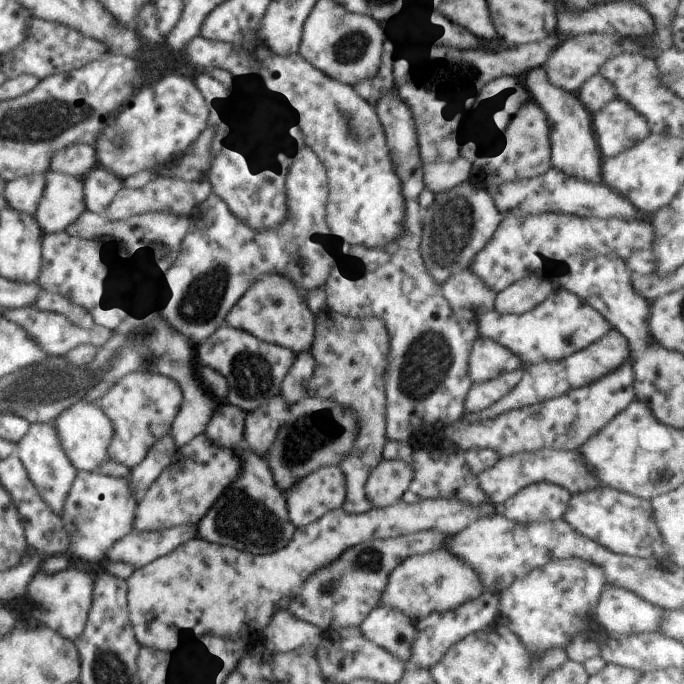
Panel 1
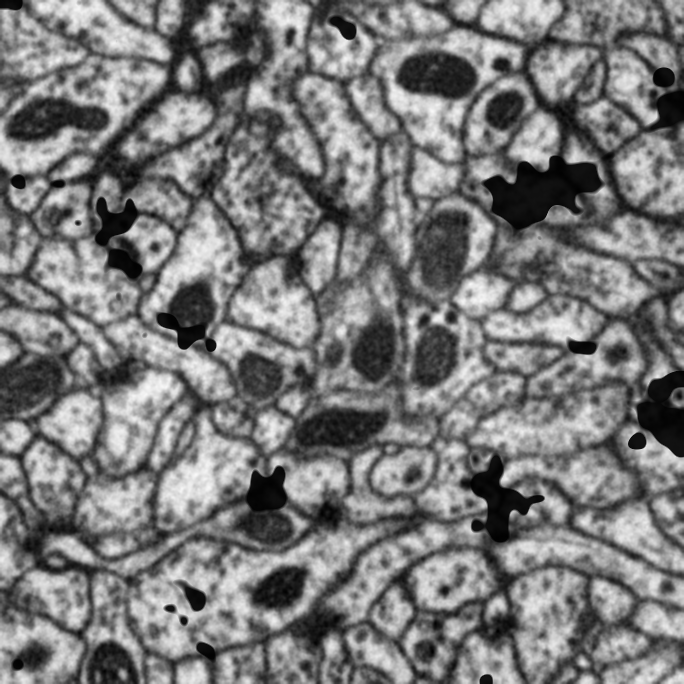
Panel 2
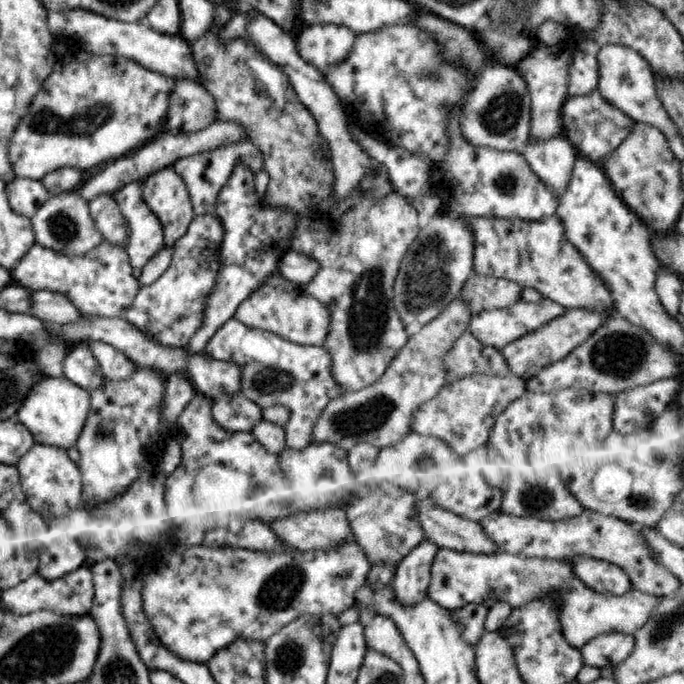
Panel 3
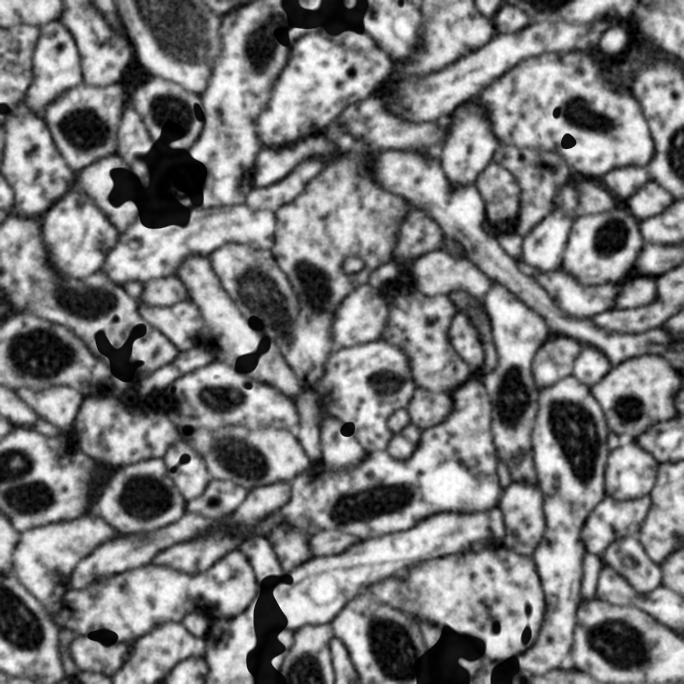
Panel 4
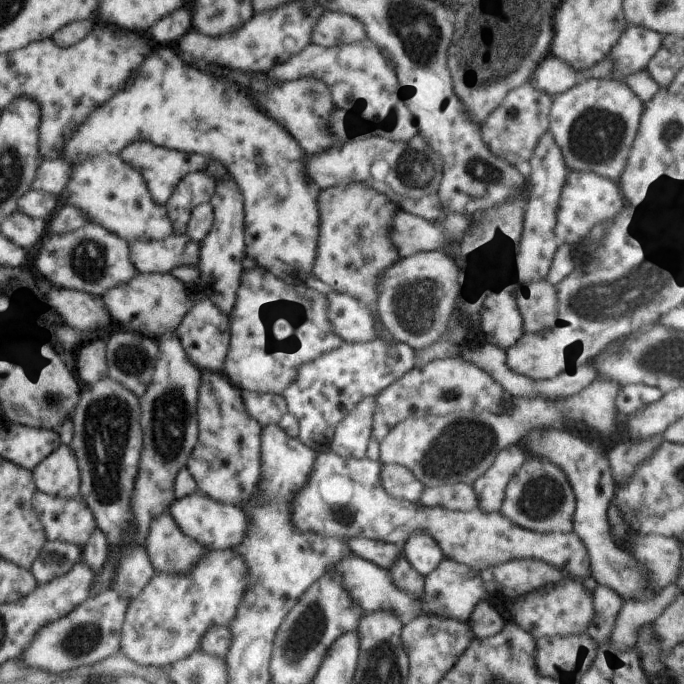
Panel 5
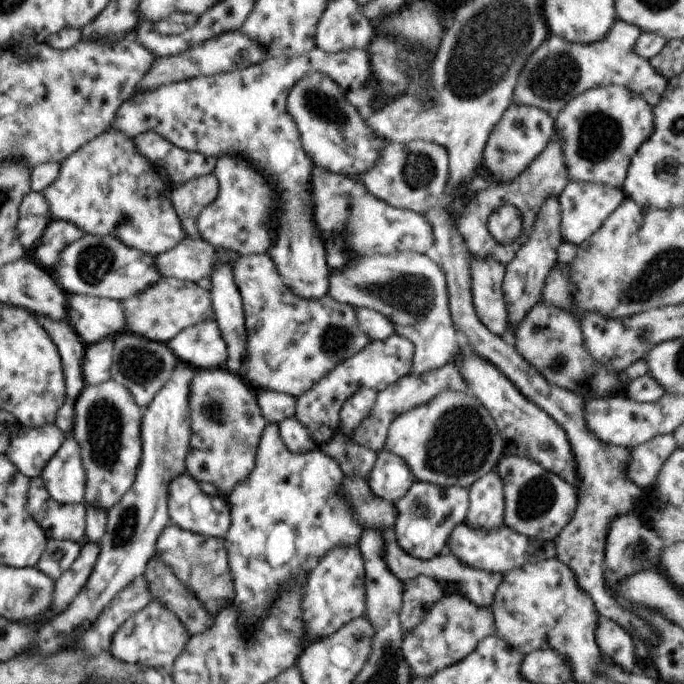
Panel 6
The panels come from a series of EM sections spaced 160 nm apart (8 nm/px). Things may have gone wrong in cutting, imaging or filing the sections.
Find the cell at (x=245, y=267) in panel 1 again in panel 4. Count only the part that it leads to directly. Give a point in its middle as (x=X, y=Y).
(x=517, y=332)

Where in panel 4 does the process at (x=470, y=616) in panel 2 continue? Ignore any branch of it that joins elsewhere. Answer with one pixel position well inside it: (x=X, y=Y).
(x=313, y=594)

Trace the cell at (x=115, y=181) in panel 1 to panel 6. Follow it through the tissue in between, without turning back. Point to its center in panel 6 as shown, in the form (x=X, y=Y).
(x=194, y=259)

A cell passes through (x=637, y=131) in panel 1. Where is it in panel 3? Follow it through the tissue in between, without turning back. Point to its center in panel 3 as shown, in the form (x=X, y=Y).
(x=581, y=116)

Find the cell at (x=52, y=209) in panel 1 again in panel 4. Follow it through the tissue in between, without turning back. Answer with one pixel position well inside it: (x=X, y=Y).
(x=602, y=248)

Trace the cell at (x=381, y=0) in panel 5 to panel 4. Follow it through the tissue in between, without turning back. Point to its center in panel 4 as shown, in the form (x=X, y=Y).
(x=216, y=172)

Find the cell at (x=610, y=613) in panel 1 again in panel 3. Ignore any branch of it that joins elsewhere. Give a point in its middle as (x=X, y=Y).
(x=606, y=578)

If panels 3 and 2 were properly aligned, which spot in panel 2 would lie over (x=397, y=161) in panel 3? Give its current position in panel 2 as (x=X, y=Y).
(x=403, y=160)

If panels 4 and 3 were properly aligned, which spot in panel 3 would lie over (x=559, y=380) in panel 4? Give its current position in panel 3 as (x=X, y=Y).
(x=118, y=381)

